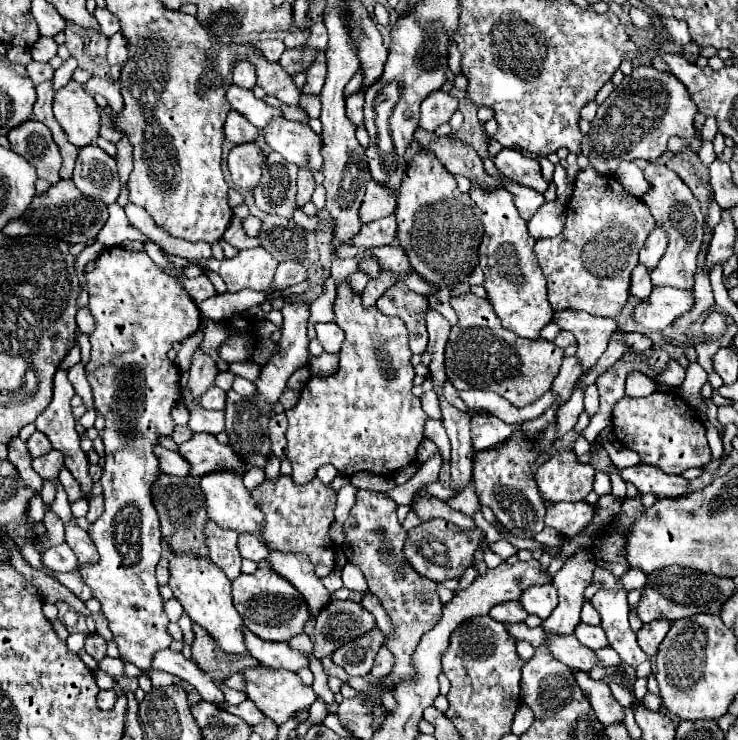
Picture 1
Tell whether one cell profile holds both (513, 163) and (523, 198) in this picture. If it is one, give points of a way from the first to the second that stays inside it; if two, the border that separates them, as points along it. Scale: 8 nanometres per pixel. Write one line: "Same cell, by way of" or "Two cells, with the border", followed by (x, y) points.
Two cells, with the border (507, 179), (520, 183), (522, 186), (528, 187), (529, 189), (537, 190), (538, 192), (540, 192), (540, 194), (543, 194)

